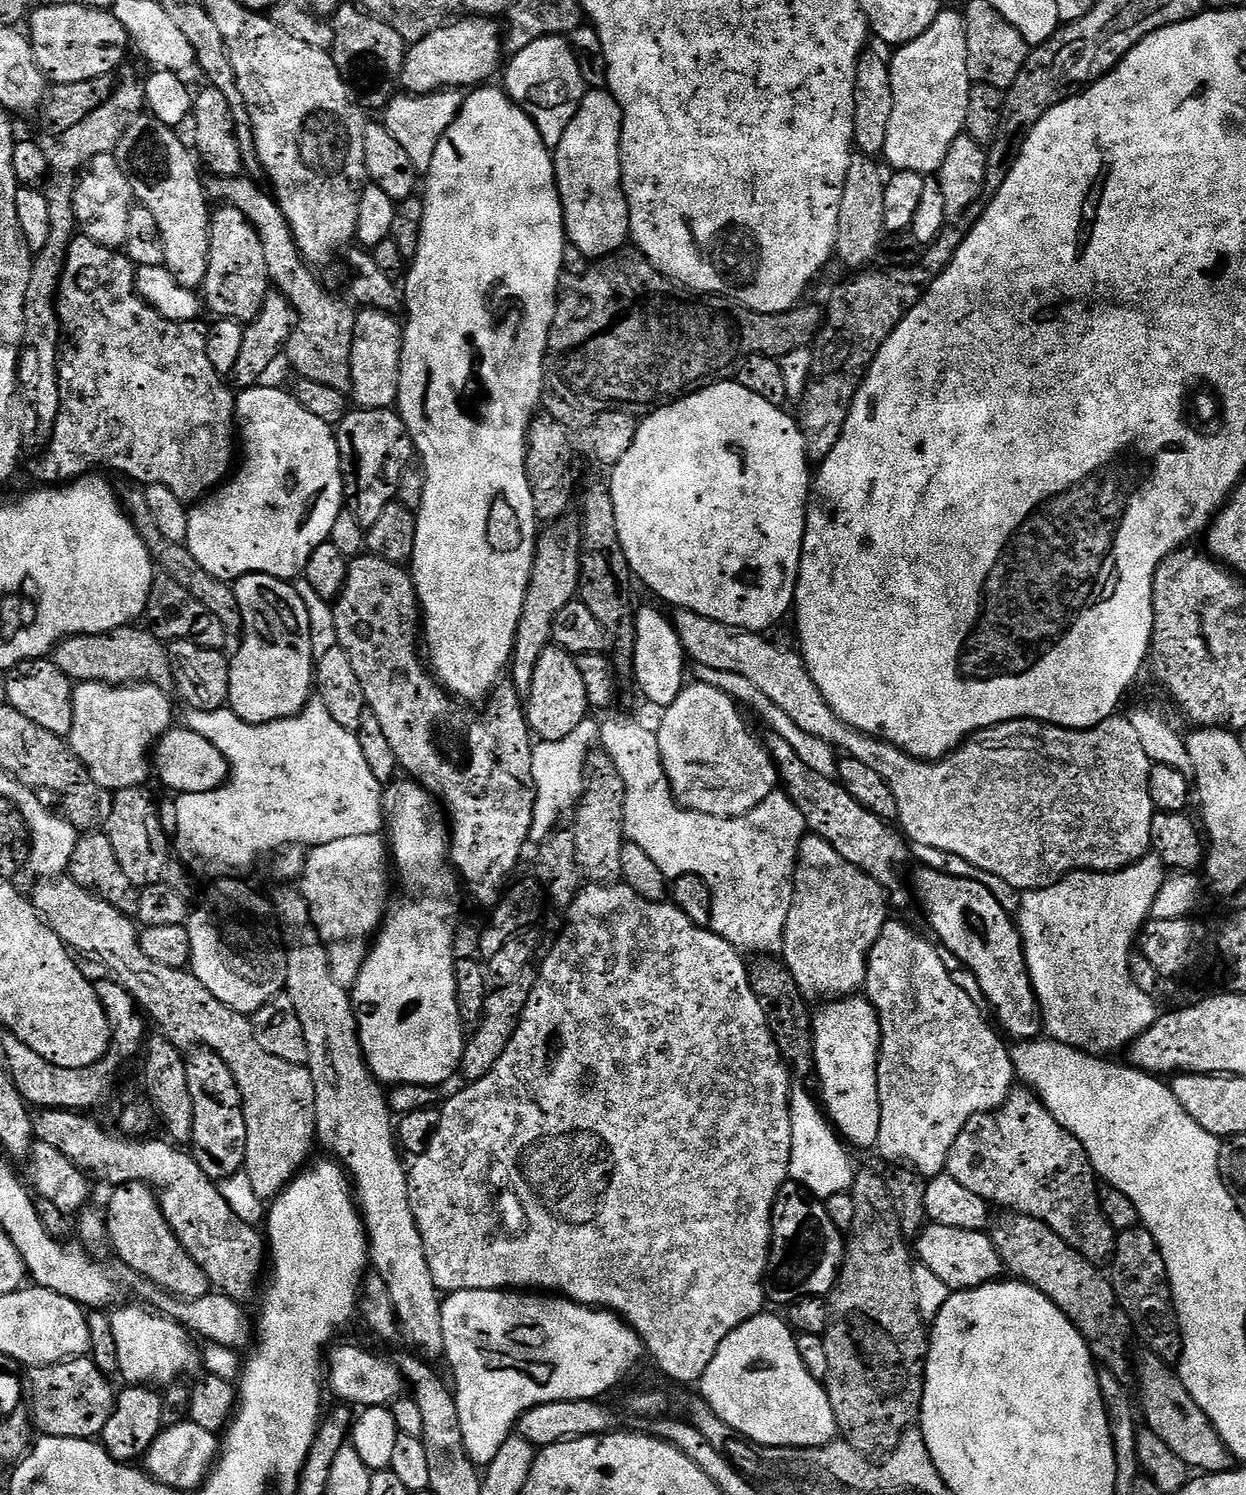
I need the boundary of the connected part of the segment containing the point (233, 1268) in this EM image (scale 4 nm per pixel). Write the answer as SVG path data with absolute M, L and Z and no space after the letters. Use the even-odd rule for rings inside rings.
M46 1108L35 1113L32 1135L37 1141L54 1146L54 1150L68 1158L93 1181L105 1180L108 1186L139 1183L148 1185L156 1193L162 1214L173 1234L186 1254L190 1254L190 1258L198 1262L209 1285L219 1295L229 1296L237 1302L245 1302L255 1292L257 1295L258 1285L266 1272L265 1237L261 1233L259 1236L253 1225L242 1221L230 1210L219 1187L199 1169L195 1158L167 1139L108 1140L107 1134L90 1116L79 1111Z

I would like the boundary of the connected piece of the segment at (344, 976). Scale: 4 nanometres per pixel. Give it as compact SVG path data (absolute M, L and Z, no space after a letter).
M358 834L358 838L338 838L338 842L326 842L322 846L313 848L307 853L304 875L299 881L298 888L304 900L308 903L308 909L312 915L312 925L318 930L320 939L324 942L324 947L328 949L328 964L332 968L334 978L337 982L345 986L351 986L356 983L356 978L360 973L360 967L364 964L365 956L368 955L370 941L375 937L386 915L386 909L390 904L390 899L388 900L388 876L390 880L390 852L386 847L385 837L380 834Z

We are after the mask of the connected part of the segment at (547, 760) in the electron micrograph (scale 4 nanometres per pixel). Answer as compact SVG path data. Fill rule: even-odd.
M586 718L574 730L574 734L566 734L566 738L558 738L558 742L545 740L537 743L532 750L532 787L536 794L534 802L534 818L532 819L533 841L545 840L561 827L560 819L571 813L574 801L578 796L582 779L585 777L584 759L588 756L592 744L598 740L598 724L592 718Z

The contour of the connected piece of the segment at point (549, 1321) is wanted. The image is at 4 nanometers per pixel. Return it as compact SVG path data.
M466 1290L443 1297L440 1317L442 1318L442 1338L444 1339L443 1355L448 1356L448 1364L452 1367L452 1376L456 1379L454 1395L458 1406L458 1422L462 1430L462 1442L466 1454L477 1466L487 1466L494 1458L494 1454L498 1454L502 1442L506 1442L519 1425L520 1415L523 1412L528 1412L536 1404L549 1404L563 1400L595 1400L603 1397L603 1392L610 1391L615 1384L620 1384L627 1378L628 1371L639 1362L640 1356L642 1357L640 1337L615 1312L606 1312L602 1308L587 1308L584 1304L576 1304L567 1298L549 1298L544 1294L521 1294L516 1290L498 1292Z

